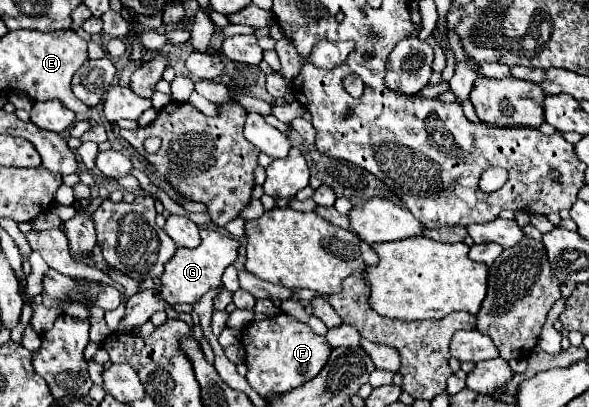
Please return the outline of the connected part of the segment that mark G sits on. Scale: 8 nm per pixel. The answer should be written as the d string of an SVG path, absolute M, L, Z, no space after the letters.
M203 227L201 229L201 245L197 249L177 249L173 259L165 265L165 273L161 275L161 297L169 305L183 305L189 303L193 305L199 301L209 289L217 289L221 285L221 273L227 265L231 265L237 259L237 249L239 241L213 229L213 227Z

